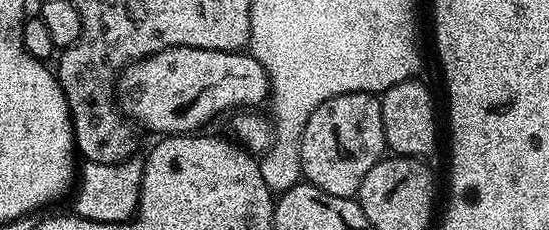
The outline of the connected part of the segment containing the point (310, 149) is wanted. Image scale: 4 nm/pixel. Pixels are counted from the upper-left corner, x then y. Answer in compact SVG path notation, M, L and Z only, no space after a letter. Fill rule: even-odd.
M368 91L336 95L311 113L301 134L301 174L323 193L352 199L363 177L386 154L381 100Z

